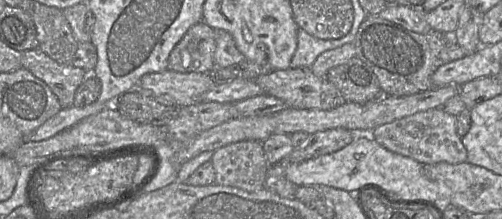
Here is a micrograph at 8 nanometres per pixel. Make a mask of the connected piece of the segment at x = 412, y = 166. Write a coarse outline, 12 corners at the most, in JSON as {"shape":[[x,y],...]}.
{"shape":[[369,133],[288,165],[297,186],[352,192],[376,183],[403,200],[439,201],[423,164]]}

